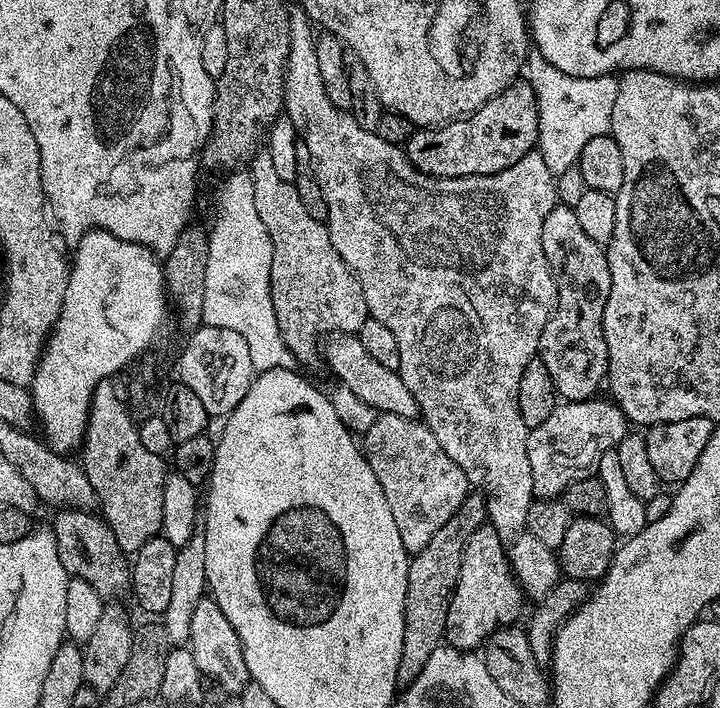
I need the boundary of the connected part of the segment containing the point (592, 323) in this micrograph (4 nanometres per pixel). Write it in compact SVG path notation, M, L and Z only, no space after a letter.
M557 203L542 222L542 254L546 254L548 269L556 279L556 308L542 330L538 358L554 378L561 401L593 399L608 375L602 334L602 314L610 294L608 257L605 249L583 232L576 209L562 203Z

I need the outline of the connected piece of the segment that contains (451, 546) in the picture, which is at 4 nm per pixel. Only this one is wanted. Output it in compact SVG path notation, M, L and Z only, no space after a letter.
M479 490L469 491L468 497L462 502L462 506L418 550L408 562L408 589L406 590L406 602L404 603L404 641L402 642L402 658L396 671L396 683L407 686L418 678L422 666L426 666L430 654L445 643L444 631L446 630L446 614L450 606L452 590L458 582L458 570L462 566L462 554L466 550L466 542L470 542L470 534L474 530L485 527L488 518L484 494Z

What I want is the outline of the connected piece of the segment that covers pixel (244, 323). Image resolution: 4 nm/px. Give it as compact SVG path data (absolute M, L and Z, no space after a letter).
M237 170L227 177L228 180L220 188L216 200L220 205L216 208L216 221L210 224L208 240L210 243L210 266L206 270L206 302L204 303L204 324L209 328L225 328L234 330L234 334L242 334L242 342L250 346L252 366L257 373L275 368L292 368L294 361L284 339L280 337L278 320L274 318L274 304L270 298L270 262L272 247L270 234L266 234L266 226L262 226L262 218L258 218L258 210L254 206L254 186L251 175L247 171Z

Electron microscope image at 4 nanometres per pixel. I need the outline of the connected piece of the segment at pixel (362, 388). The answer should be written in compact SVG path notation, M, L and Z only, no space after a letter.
M333 334L323 341L322 360L334 375L340 379L339 383L350 394L362 398L366 406L376 409L377 413L398 414L402 418L417 419L420 416L420 408L416 405L416 399L406 390L406 382L402 382L399 371L391 372L386 366L381 366L366 349L362 347L359 335L356 334Z

